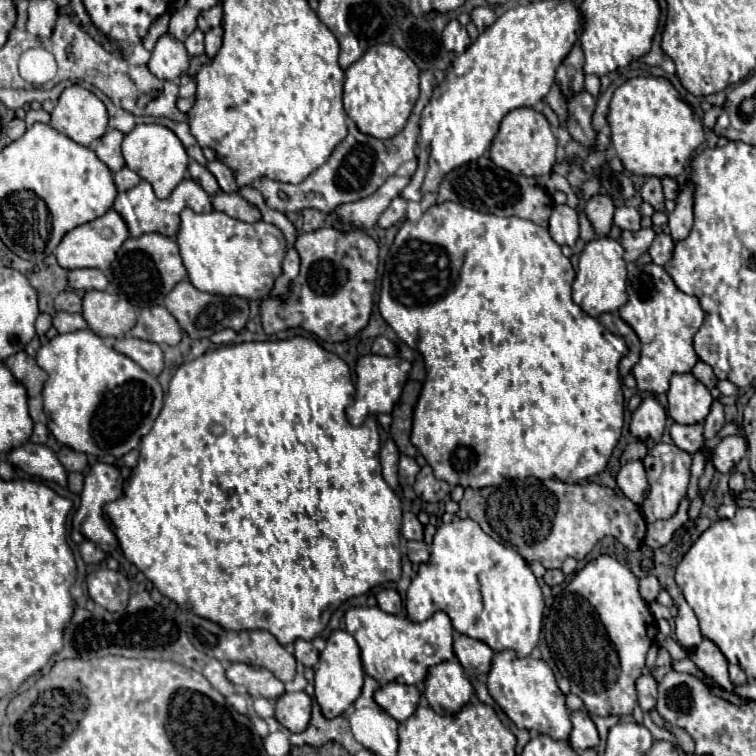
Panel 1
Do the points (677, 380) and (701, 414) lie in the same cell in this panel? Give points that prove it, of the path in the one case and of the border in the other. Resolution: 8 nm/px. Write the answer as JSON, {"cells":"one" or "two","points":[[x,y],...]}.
{"cells":"one","points":[[677,397]]}

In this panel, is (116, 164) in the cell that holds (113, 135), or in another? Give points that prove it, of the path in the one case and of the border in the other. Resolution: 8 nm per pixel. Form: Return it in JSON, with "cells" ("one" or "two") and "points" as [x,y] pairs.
{"cells":"one","points":[[117,150]]}

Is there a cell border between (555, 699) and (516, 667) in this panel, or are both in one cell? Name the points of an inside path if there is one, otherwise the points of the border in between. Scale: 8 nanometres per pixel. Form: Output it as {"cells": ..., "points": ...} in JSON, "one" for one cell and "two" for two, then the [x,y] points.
{"cells":"one","points":[[528,694]]}

